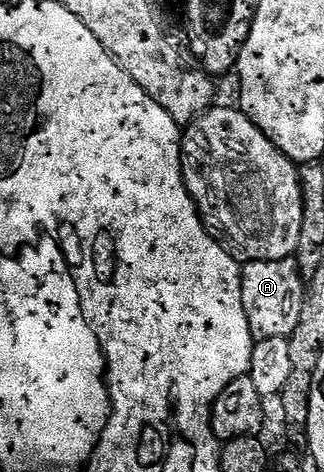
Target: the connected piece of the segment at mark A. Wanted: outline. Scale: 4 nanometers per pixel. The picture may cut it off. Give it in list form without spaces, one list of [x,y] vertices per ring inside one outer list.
[[[293,257],[245,263],[242,266],[242,299],[244,314],[248,316],[248,324],[254,339],[257,341],[268,340],[269,337],[289,339],[292,332],[296,332],[296,324],[300,321],[300,308],[304,308],[305,291],[306,282],[302,273],[298,271],[298,263]]]

